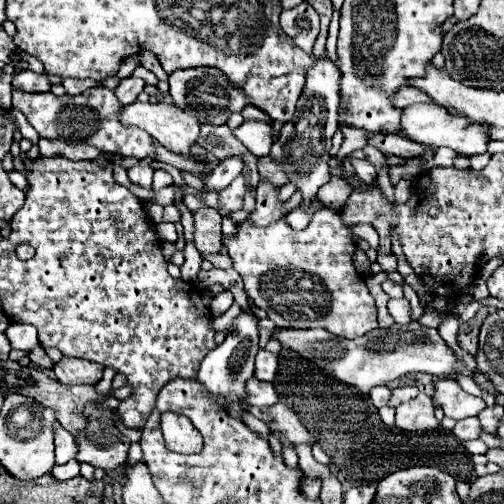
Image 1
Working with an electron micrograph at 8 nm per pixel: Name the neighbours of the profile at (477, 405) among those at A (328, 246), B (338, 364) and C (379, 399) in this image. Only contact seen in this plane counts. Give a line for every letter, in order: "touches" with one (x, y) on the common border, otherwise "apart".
A: apart
B: touches (448, 376)
C: apart

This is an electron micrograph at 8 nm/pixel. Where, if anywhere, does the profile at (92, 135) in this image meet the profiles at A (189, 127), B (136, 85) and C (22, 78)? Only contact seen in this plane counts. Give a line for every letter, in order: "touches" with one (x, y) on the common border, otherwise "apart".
A: touches (133, 126)
B: touches (117, 98)
C: touches (30, 92)

